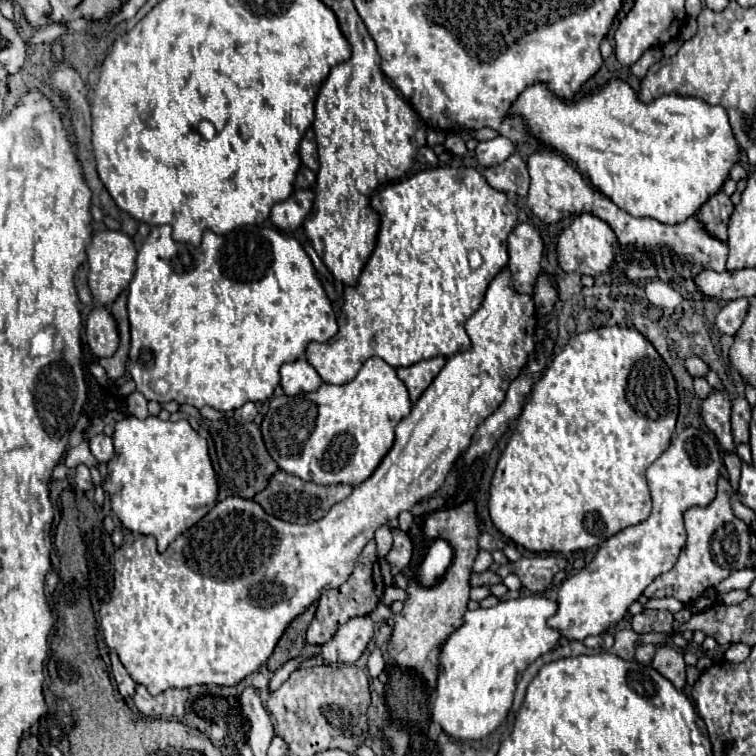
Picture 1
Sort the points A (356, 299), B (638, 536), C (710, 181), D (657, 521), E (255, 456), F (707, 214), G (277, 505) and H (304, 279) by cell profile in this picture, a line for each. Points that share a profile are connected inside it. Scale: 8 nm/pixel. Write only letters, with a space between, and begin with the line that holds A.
A
B D
C
E
F
G
H

